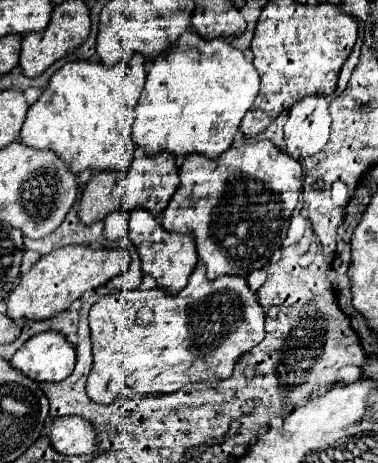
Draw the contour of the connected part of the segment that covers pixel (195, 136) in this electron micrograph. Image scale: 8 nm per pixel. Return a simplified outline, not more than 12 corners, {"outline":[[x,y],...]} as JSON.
{"outline":[[186,32],[152,62],[132,138],[146,156],[232,146],[260,76]]}

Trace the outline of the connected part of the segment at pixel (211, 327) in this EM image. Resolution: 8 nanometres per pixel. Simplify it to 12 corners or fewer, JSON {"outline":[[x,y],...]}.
{"outline":[[246,280],[90,308],[98,404],[216,386],[266,336]]}

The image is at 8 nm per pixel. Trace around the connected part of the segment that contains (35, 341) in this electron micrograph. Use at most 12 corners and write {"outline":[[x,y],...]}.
{"outline":[[62,334],[28,340],[10,364],[34,382],[62,382],[76,352]]}

